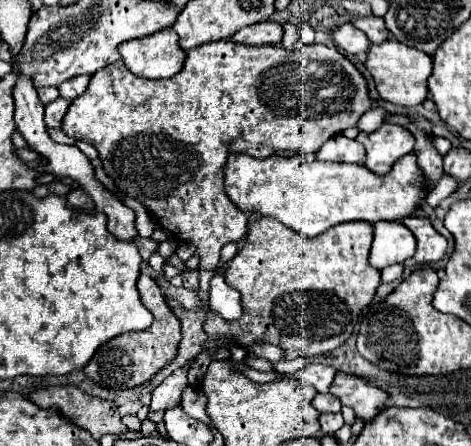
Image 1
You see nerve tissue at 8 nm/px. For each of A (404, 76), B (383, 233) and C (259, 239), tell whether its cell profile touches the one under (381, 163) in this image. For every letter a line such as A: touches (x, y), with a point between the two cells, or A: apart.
A: apart
B: apart
C: apart

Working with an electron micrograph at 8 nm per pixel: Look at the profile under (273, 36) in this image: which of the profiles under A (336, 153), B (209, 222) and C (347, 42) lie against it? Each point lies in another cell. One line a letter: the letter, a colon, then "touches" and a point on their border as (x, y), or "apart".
A: apart
B: touches (254, 44)
C: apart

